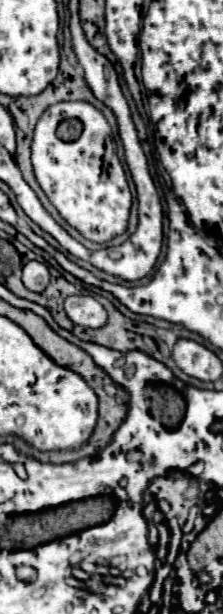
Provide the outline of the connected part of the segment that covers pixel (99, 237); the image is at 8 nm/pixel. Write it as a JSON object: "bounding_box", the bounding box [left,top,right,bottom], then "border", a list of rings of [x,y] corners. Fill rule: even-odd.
{"bounding_box":[30,101,132,244],"border":[[[63,101],[48,107],[48,110],[40,116],[30,148],[36,182],[40,184],[48,200],[56,206],[60,216],[70,226],[74,226],[84,238],[98,244],[104,244],[126,230],[132,206],[132,194],[124,178],[124,170],[118,162],[114,168],[110,168],[112,172],[106,178],[106,182],[100,180],[104,146],[111,133],[108,120],[92,104],[84,101]],[[66,118],[78,118],[84,124],[82,138],[74,142],[62,142],[57,138],[57,126]]]}

